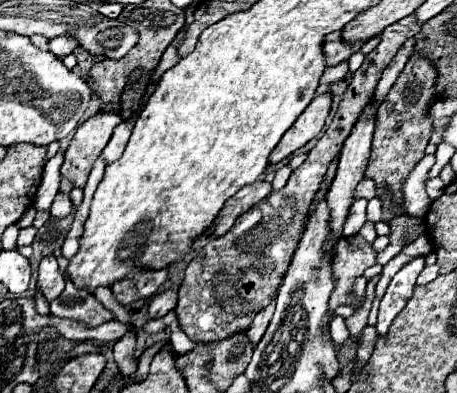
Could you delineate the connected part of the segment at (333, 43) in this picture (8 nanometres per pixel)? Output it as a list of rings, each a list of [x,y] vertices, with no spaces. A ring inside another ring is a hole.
[[[330,32],[324,38],[324,56],[326,56],[328,66],[336,66],[336,64],[348,60],[350,54],[354,54],[358,50],[360,50],[360,44],[346,44],[340,38],[340,32]]]

